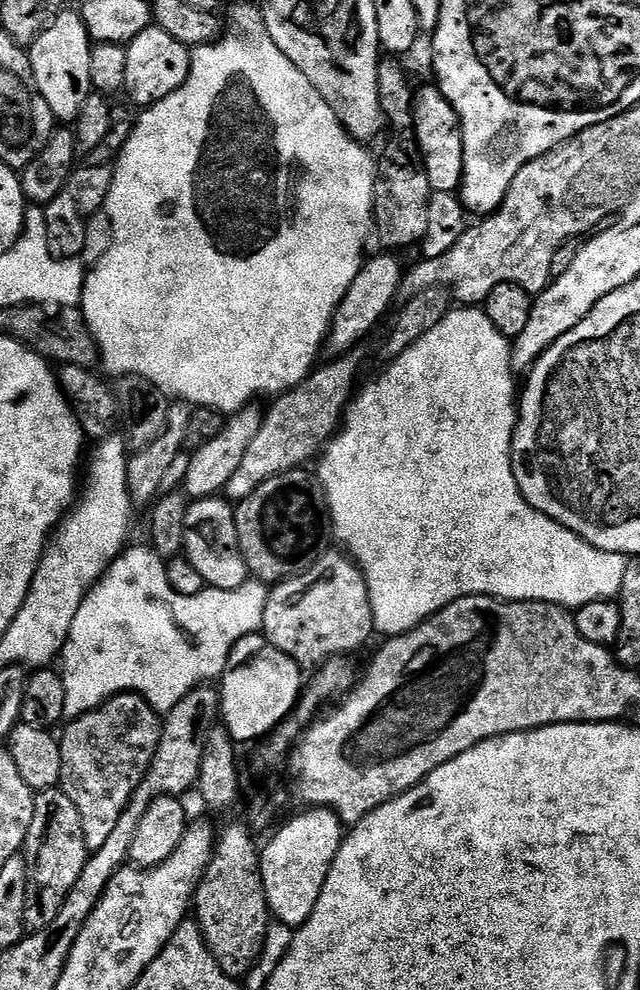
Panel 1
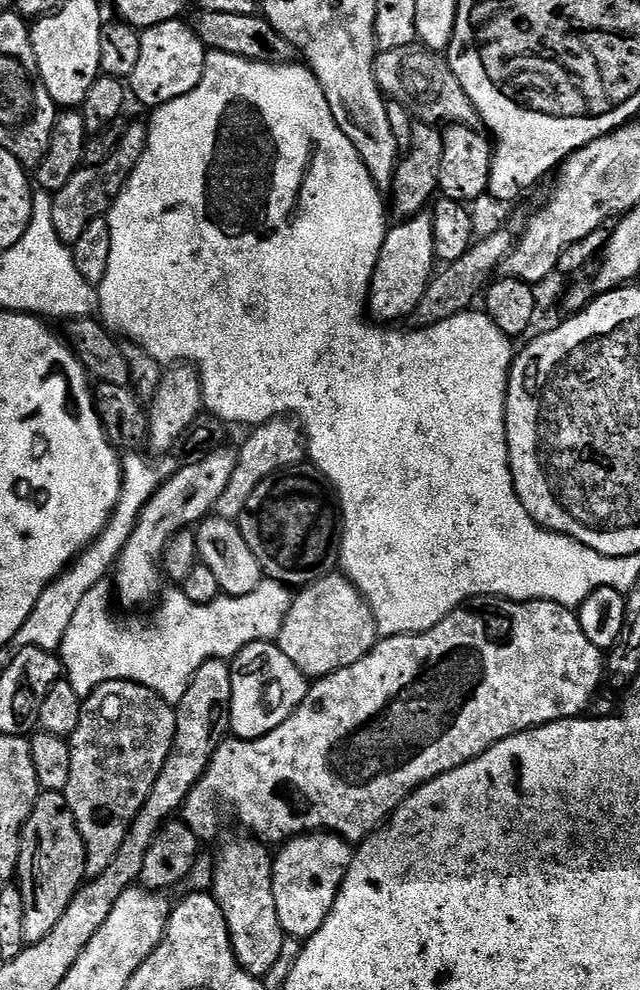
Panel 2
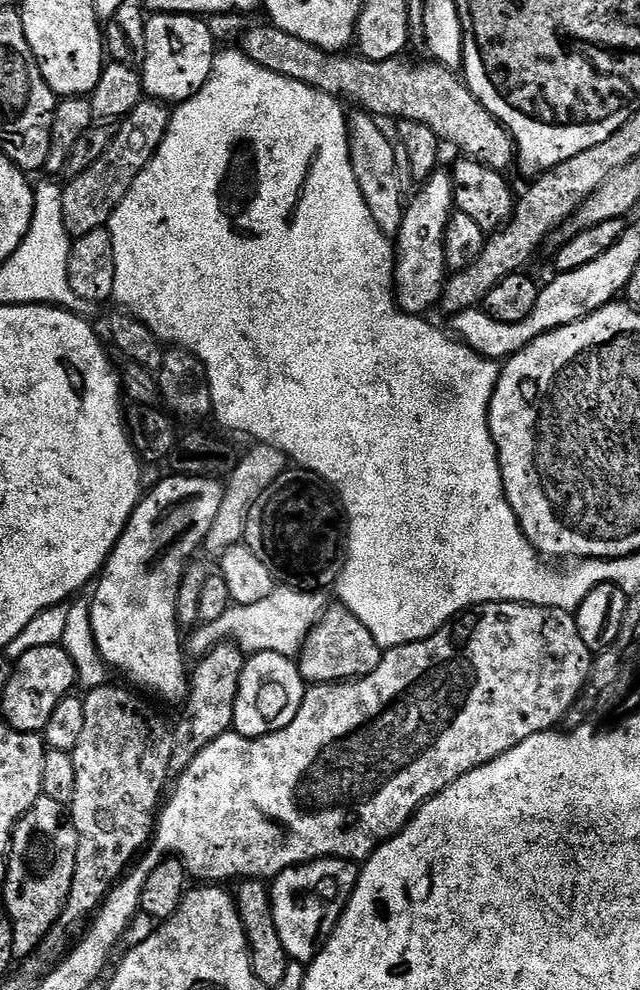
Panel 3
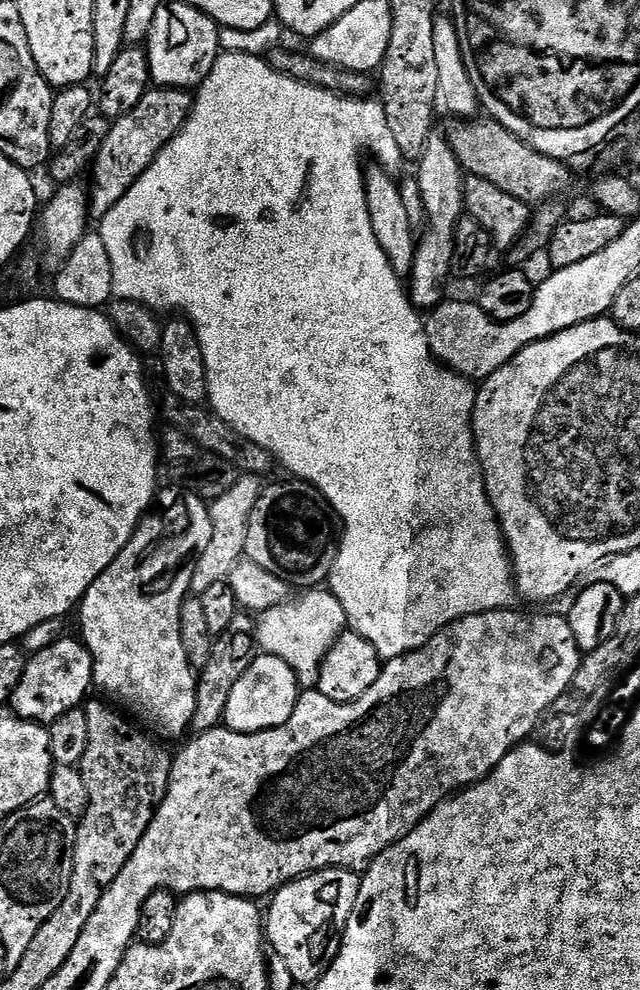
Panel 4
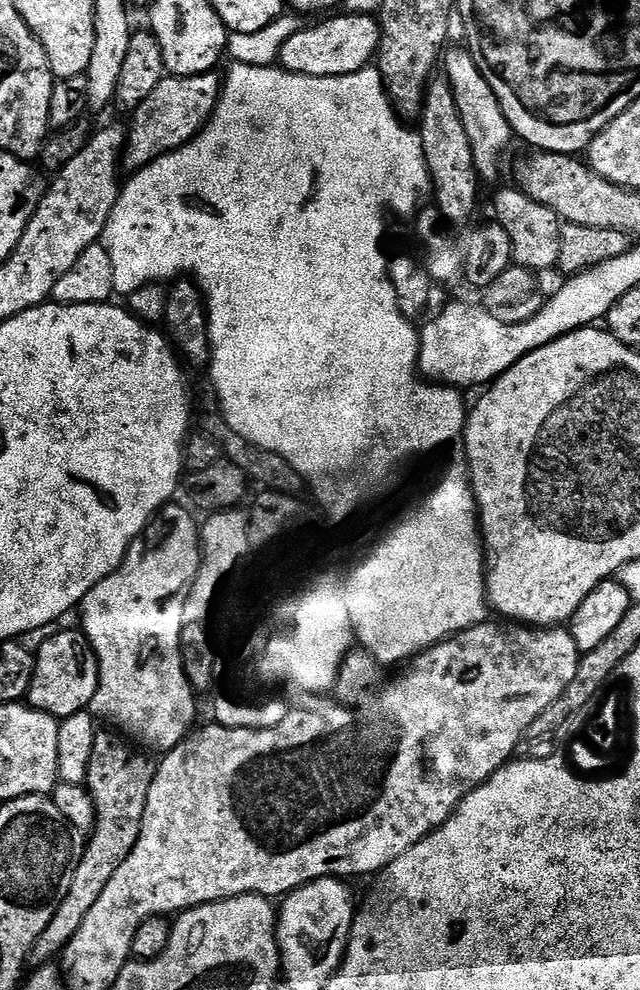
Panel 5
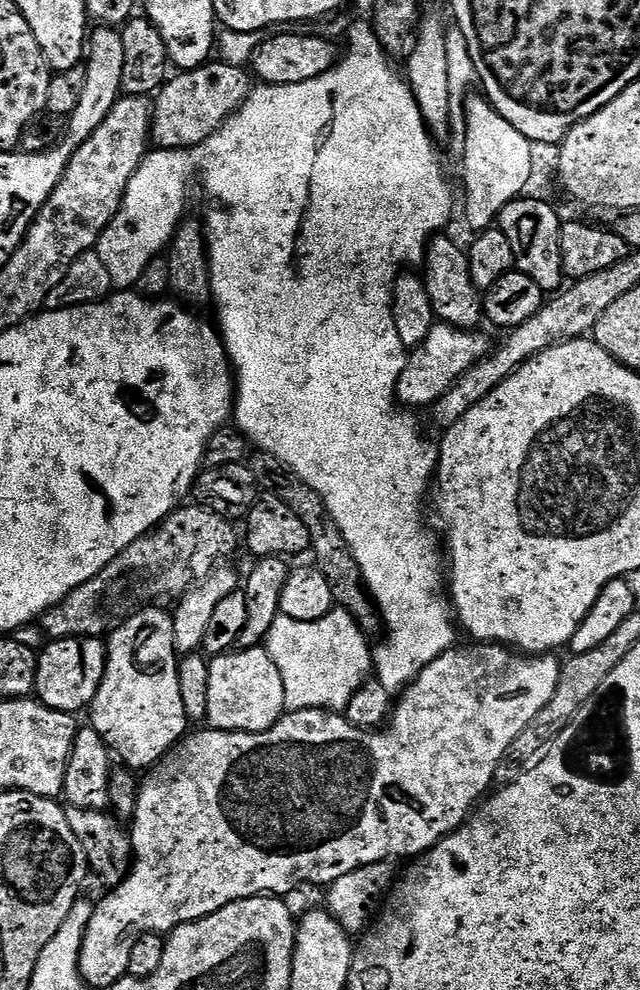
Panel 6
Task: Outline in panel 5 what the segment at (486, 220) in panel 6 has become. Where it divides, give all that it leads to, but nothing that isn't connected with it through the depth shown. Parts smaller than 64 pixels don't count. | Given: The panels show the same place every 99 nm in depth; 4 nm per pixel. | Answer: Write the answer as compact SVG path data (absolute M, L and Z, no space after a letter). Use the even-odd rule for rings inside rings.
M449 47L442 58L442 68L445 68L445 79L454 90L455 102L458 106L462 126L465 127L466 136L470 140L471 150L474 154L477 175L484 181L494 180L500 172L500 155L508 148L508 143L514 140L512 127L504 117L502 106L490 90L490 86L481 76L472 53L466 48Z

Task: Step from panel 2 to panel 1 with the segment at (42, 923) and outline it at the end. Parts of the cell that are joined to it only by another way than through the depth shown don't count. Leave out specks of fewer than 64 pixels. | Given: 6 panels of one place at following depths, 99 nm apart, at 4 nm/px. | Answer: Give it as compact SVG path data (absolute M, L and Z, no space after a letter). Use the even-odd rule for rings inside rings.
M59 787L48 788L36 796L36 809L28 831L26 852L32 855L30 880L34 885L35 899L36 896L40 899L41 921L47 922L62 910L70 890L74 890L74 882L78 882L78 874L82 874L82 866L86 866L90 855L78 806L74 806L72 799Z

